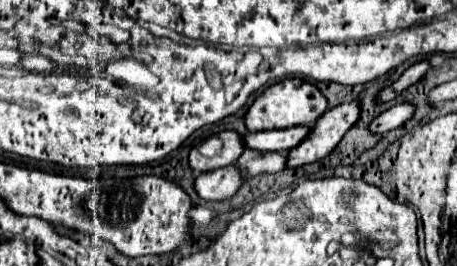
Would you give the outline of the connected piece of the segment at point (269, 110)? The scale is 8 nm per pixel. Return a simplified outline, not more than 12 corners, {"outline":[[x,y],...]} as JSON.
{"outline":[[305,79],[267,87],[245,115],[249,131],[315,125],[327,111]]}

